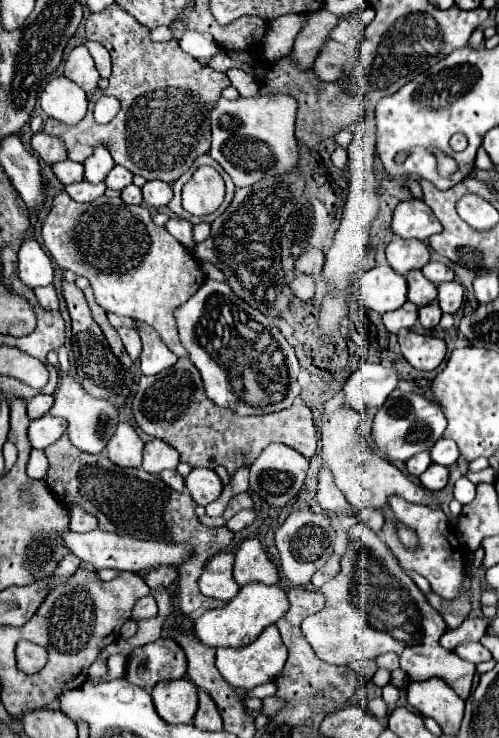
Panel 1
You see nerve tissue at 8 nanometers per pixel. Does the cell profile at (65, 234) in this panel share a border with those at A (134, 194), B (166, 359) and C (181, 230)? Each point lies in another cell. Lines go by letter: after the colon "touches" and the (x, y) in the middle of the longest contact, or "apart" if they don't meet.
A: touches (130, 203)
B: touches (159, 337)
C: touches (176, 238)

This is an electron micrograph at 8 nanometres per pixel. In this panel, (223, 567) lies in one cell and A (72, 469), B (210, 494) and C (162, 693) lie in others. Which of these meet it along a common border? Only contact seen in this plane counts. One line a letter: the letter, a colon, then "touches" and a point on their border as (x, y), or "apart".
A: touches (199, 577)
B: apart
C: apart

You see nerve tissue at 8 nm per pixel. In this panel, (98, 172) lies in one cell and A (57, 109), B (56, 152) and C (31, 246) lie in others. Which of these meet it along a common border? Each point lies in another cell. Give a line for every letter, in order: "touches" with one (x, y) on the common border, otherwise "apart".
A: apart
B: apart
C: apart

